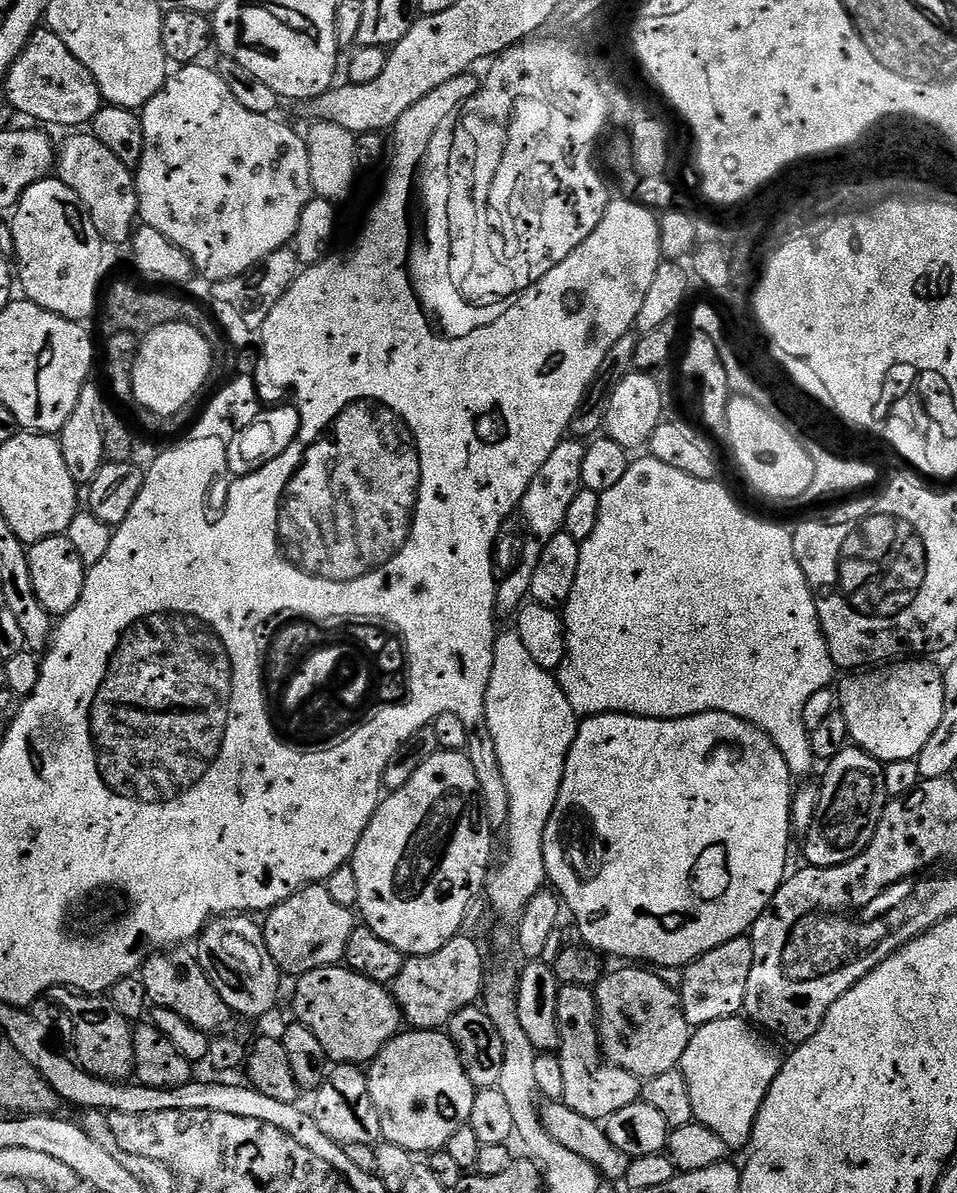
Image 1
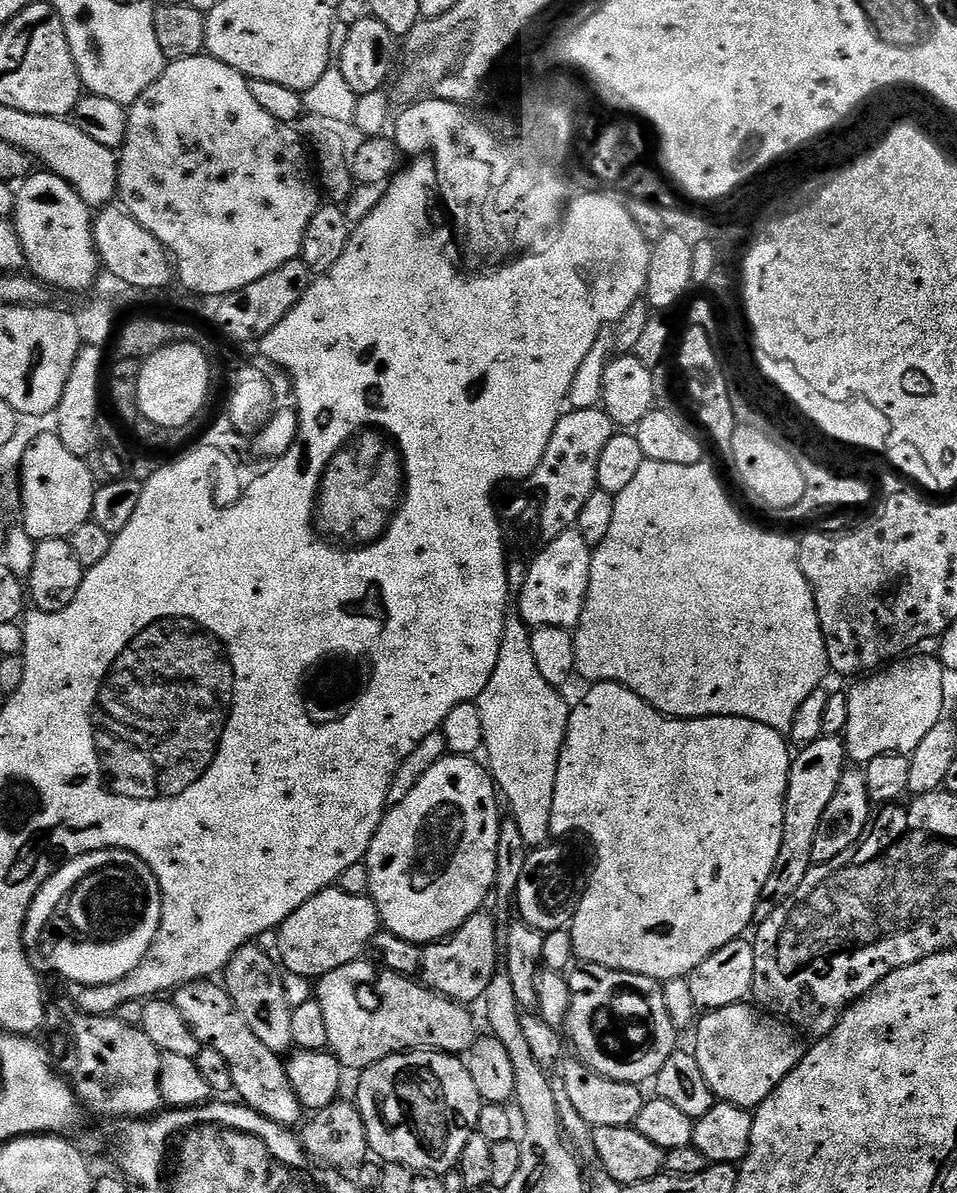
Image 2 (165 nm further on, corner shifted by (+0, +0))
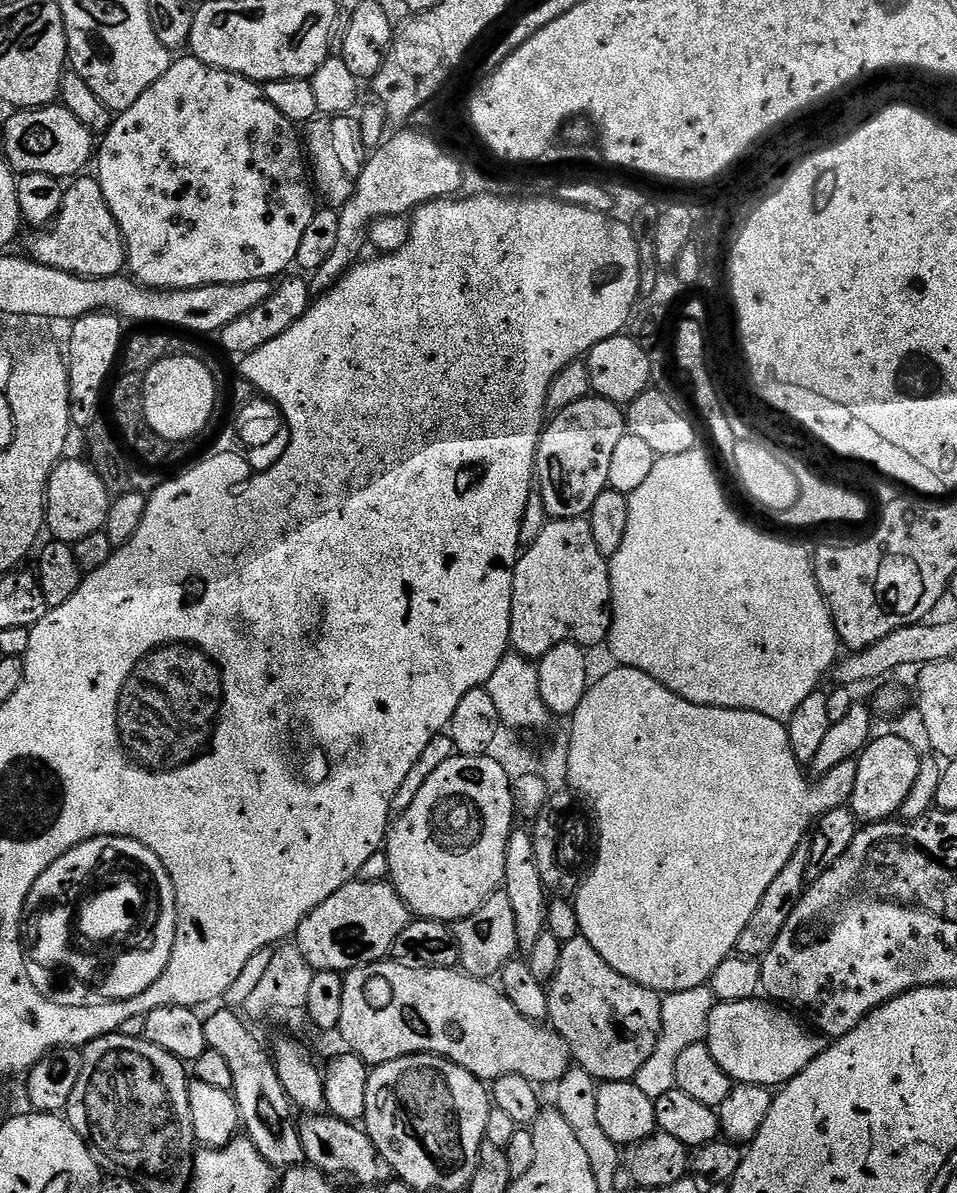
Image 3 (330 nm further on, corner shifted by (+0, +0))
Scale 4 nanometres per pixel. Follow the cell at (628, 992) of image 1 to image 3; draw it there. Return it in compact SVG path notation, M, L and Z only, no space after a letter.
M578 935L573 940L563 941L562 958L558 958L558 968L547 990L547 1023L564 1039L572 1051L573 1061L588 1071L596 1082L631 1081L638 1070L642 1070L646 1058L654 1054L662 1030L661 993L638 986L638 982L630 982L630 978L622 978L622 974L618 974L618 970L614 970L602 959L598 950L590 946L585 936Z

